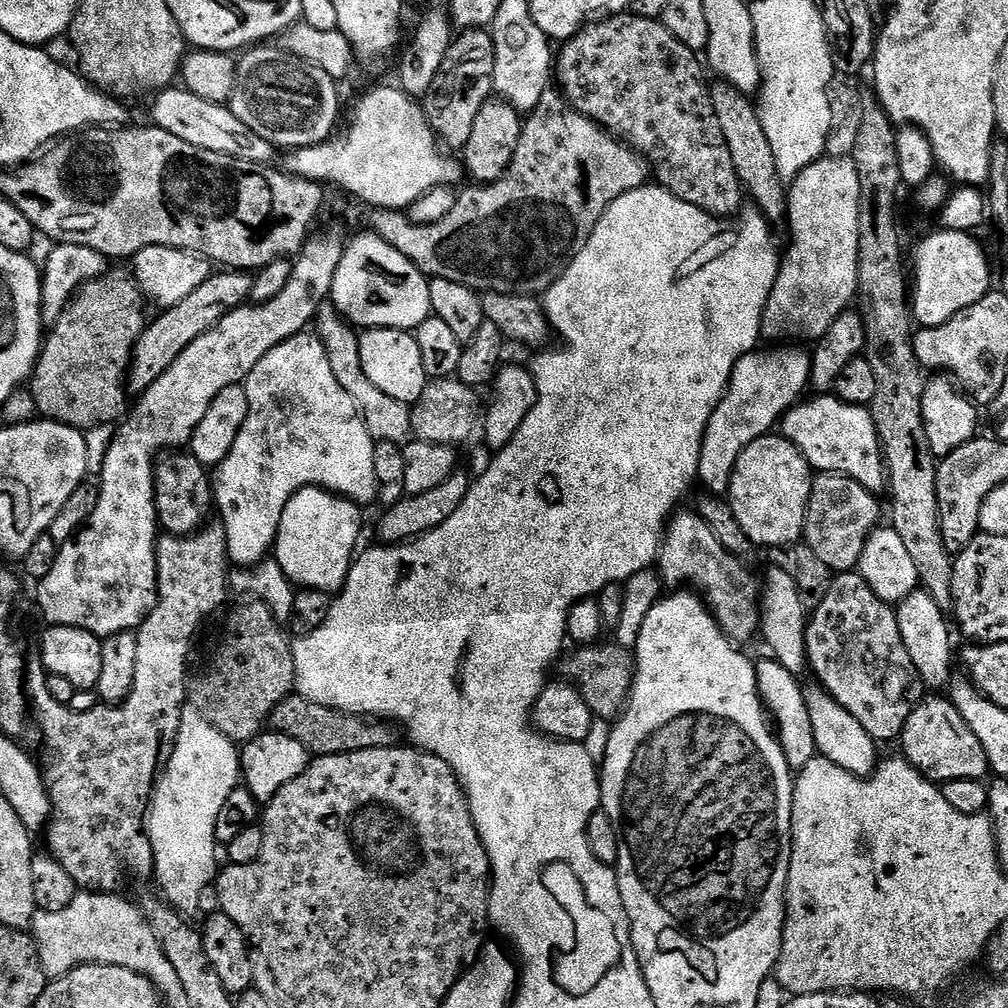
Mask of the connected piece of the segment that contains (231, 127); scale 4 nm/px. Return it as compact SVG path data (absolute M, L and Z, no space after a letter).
M183 86L162 88L151 100L151 123L174 134L174 138L182 138L182 142L190 142L190 146L198 146L198 150L214 150L214 154L230 154L230 158L238 158L242 162L267 165L271 165L275 161L272 159L278 155L276 145L262 138L262 134L250 130L250 126L246 126L246 122L242 122L231 107L206 102L206 98L198 98L198 94Z

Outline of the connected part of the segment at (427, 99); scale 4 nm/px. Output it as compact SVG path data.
M479 28L461 31L453 39L446 62L442 62L438 78L434 78L434 86L430 86L428 93L422 97L424 117L443 143L445 140L450 147L463 149L464 143L470 138L474 118L478 118L478 110L482 110L484 103L493 95L493 74L494 42L491 35Z

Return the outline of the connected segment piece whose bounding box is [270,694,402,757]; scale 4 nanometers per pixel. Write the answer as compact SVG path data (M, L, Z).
M299 694L287 696L285 700L278 702L278 706L274 706L270 728L271 731L286 734L286 738L302 742L302 746L306 746L306 750L313 757L337 756L375 748L394 748L402 740L401 733L389 721L379 716L359 716L349 712L339 712L310 702Z

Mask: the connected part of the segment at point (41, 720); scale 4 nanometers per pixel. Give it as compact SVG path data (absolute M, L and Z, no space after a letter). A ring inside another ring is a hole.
M46 690L32 692L30 696L30 708L34 713L34 724L40 727L40 732L44 735L44 748L48 751L48 765L43 765L44 784L48 788L48 796L52 800L52 818L48 821L46 837L48 836L47 851L51 856L74 878L77 889L100 893L119 893L120 887L133 876L136 880L144 880L153 875L154 850L148 841L146 831L146 817L148 815L148 806L146 797L149 795L149 785L144 785L144 759L148 756L148 748L144 745L144 712L133 702L122 703L115 706L98 706L86 714L78 714L67 704L54 702ZM67 756L77 756L77 760L72 760L68 764Z

